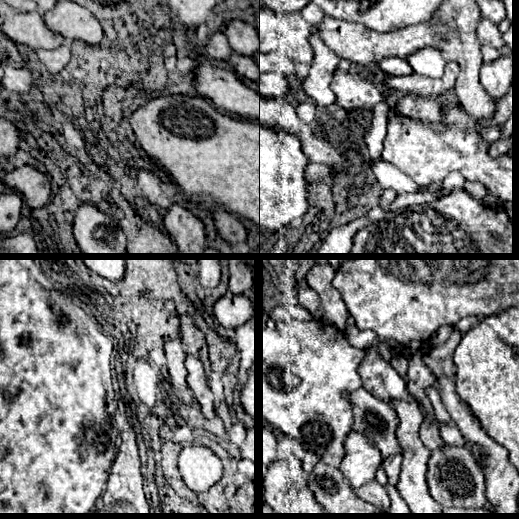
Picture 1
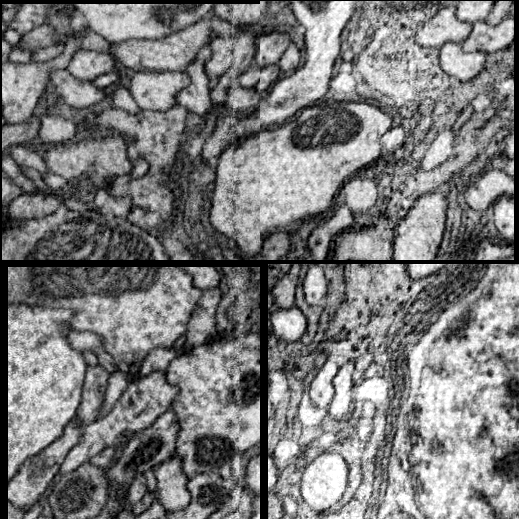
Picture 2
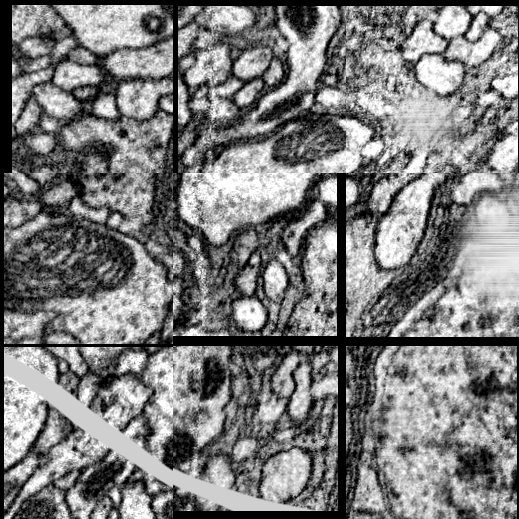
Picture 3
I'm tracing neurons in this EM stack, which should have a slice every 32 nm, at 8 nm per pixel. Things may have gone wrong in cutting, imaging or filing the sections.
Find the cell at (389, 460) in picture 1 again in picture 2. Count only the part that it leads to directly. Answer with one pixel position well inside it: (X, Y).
(136, 491)

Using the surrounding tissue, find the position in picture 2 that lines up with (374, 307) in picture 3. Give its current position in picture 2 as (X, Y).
(408, 311)

